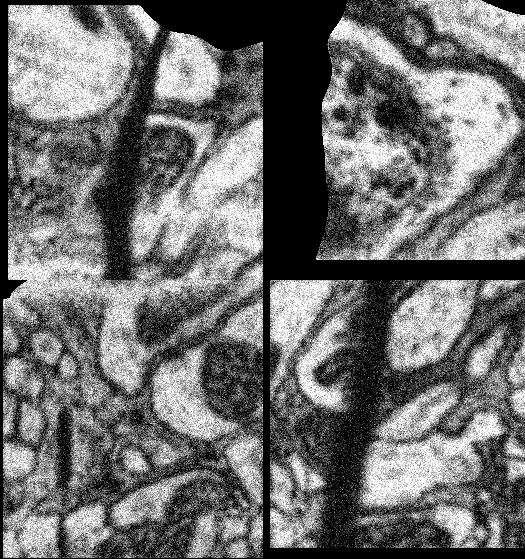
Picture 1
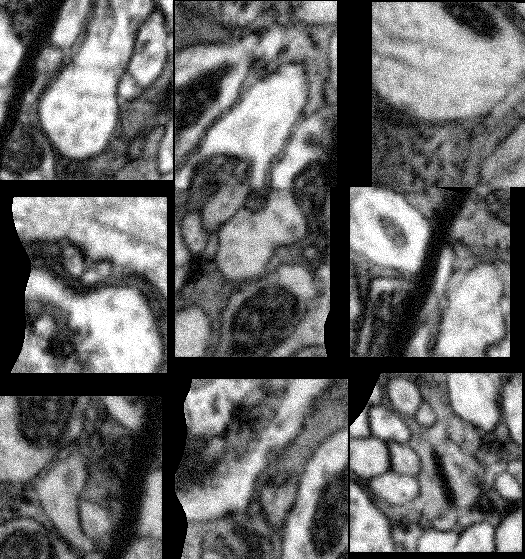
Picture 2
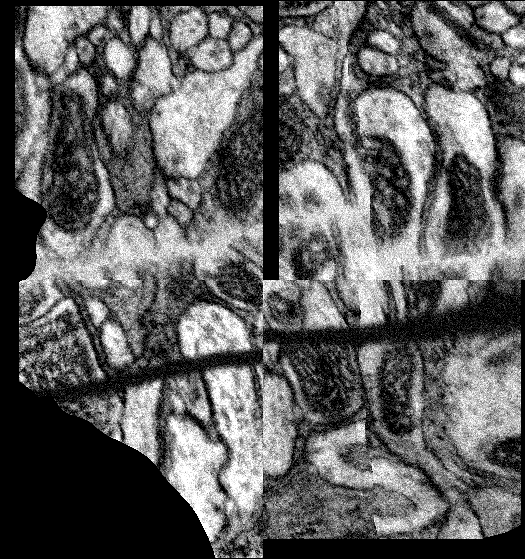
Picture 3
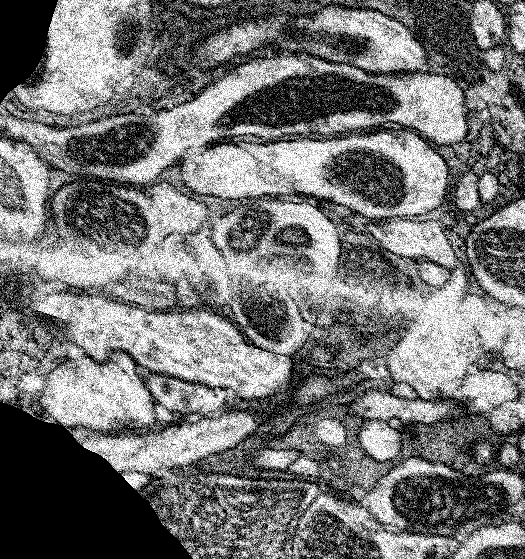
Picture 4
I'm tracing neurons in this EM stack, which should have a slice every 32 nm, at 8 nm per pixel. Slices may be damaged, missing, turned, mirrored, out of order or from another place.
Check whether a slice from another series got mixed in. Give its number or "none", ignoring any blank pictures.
none

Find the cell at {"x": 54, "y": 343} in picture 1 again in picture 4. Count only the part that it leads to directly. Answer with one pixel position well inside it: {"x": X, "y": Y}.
{"x": 487, "y": 20}

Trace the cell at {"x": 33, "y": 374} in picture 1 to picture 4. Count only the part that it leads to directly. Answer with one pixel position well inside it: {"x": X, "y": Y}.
{"x": 524, "y": 26}

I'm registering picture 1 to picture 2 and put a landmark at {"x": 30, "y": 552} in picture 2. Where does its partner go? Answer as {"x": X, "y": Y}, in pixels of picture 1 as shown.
{"x": 209, "y": 503}

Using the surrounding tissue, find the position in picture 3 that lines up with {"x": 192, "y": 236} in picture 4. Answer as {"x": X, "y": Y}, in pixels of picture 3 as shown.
{"x": 295, "y": 295}

